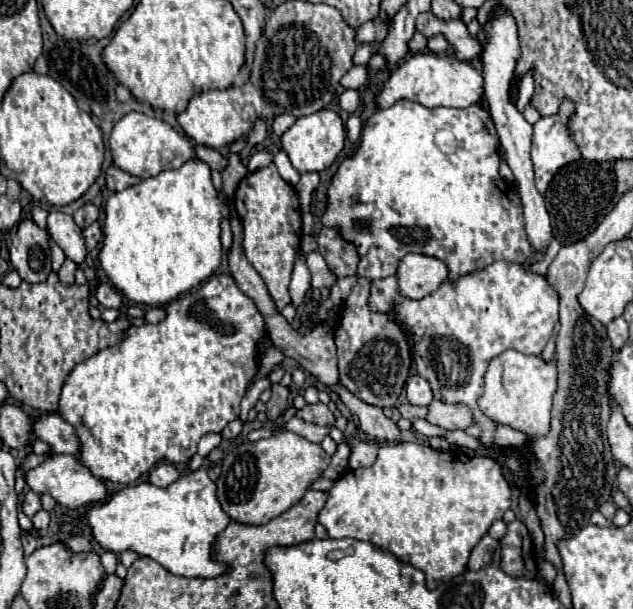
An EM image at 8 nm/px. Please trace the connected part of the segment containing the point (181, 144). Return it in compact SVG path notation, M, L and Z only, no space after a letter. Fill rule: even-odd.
M143 113L125 115L113 127L109 143L111 143L111 155L113 155L115 165L141 179L155 177L157 173L167 171L167 169L179 169L181 165L185 165L185 161L197 159L195 143L189 137L173 129L169 123L155 117L147 117Z

